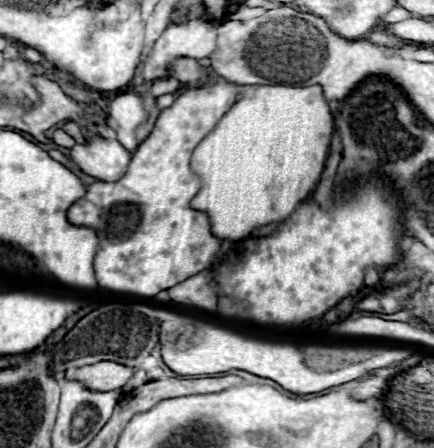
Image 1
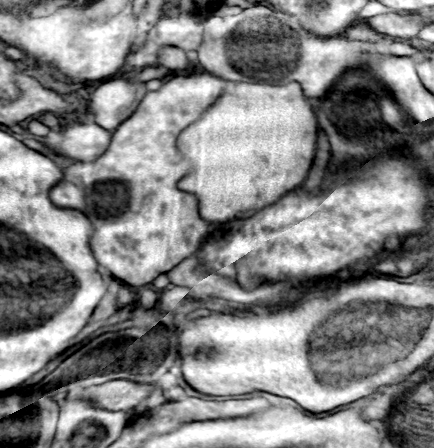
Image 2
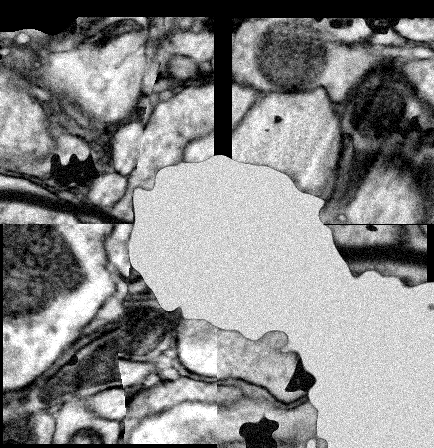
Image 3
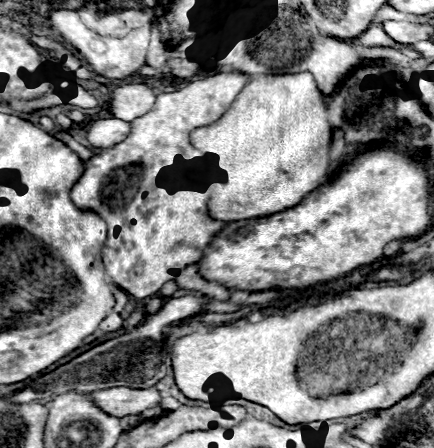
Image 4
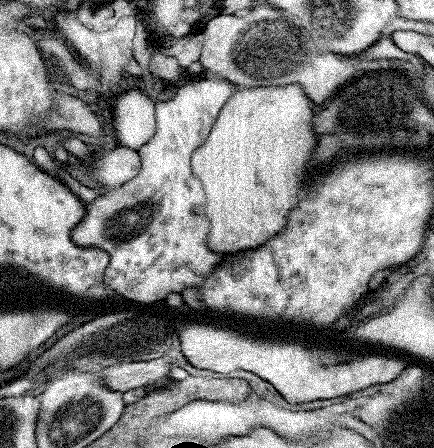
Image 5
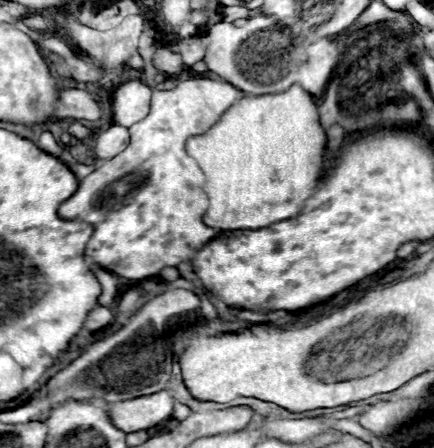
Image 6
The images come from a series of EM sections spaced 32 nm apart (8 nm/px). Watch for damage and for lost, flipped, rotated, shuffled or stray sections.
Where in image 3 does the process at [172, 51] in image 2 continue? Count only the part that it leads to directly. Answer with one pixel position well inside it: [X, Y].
[183, 68]

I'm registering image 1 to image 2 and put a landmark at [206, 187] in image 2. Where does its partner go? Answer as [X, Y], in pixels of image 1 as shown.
[219, 202]

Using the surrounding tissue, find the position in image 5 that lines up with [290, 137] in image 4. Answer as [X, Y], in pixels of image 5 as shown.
[266, 142]

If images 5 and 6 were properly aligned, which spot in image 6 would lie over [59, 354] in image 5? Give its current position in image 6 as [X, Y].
[56, 388]

